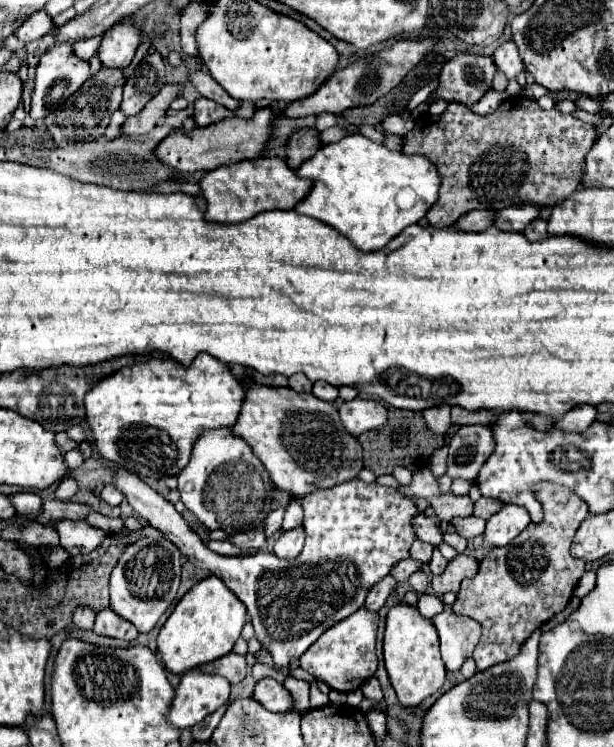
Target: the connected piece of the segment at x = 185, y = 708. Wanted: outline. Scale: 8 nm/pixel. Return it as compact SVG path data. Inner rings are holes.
M199 669L183 673L167 715L169 723L179 729L193 727L229 699L229 689L231 685L219 675L205 675Z

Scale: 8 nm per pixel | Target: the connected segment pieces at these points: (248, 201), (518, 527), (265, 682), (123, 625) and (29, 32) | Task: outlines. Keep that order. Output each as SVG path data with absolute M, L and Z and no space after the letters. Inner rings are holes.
M267 155L257 157L257 165L255 161L239 161L209 171L201 179L201 189L203 197L207 199L207 221L241 223L263 211L293 209L303 199L303 195L307 195L307 189L311 189L311 179L299 179L299 175L293 169L289 169L289 165L281 157Z
M503 505L489 521L485 529L485 541L493 547L503 547L515 539L527 525L529 513L517 505Z
M261 679L255 685L253 697L261 705L265 705L265 709L269 709L269 711L277 711L277 713L293 711L293 697L291 697L291 693L281 683L277 683L275 679Z
M103 609L103 611L97 613L93 631L95 631L97 635L107 635L107 637L123 639L123 641L135 641L137 635L139 635L139 631L135 629L135 625L123 621L123 619L117 617L111 609Z
M37 11L35 15L31 15L17 31L15 37L29 43L35 39L41 39L43 35L47 35L53 29L53 19L49 17L49 13L45 11Z

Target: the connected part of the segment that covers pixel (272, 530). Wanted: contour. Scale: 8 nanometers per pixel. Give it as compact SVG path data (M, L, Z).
M279 507L279 509L275 509L275 511L271 511L271 513L267 515L265 525L263 525L263 529L267 529L267 539L269 539L269 537L273 537L273 535L281 529L283 515L285 515L285 507Z

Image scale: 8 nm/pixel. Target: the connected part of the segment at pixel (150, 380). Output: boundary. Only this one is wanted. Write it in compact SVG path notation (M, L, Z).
M201 353L199 357L195 357L189 369L181 367L173 359L147 359L133 367L125 367L99 381L87 393L85 409L101 457L113 461L119 467L135 471L141 477L163 479L179 475L183 471L183 467L191 459L193 443L195 439L199 439L201 433L219 427L233 427L243 399L243 385L231 373L231 365L223 365L223 361L215 361L215 357L207 357L207 353Z

